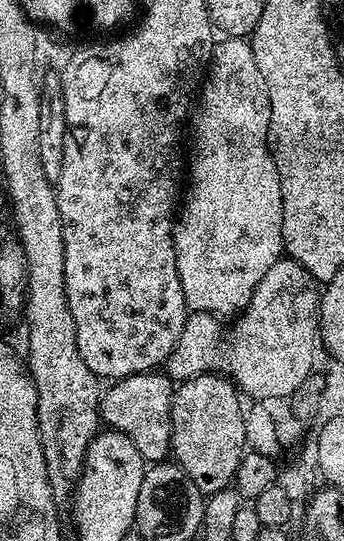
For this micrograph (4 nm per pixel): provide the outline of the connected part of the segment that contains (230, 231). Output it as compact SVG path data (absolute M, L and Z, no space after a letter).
M243 38L220 39L211 53L189 120L189 132L195 135L195 153L189 156L189 183L181 211L173 224L177 274L188 309L212 314L238 313L247 307L265 270L284 255L281 182L267 138L270 113L267 87L261 78L261 70L257 70L257 58L253 58L250 43Z

